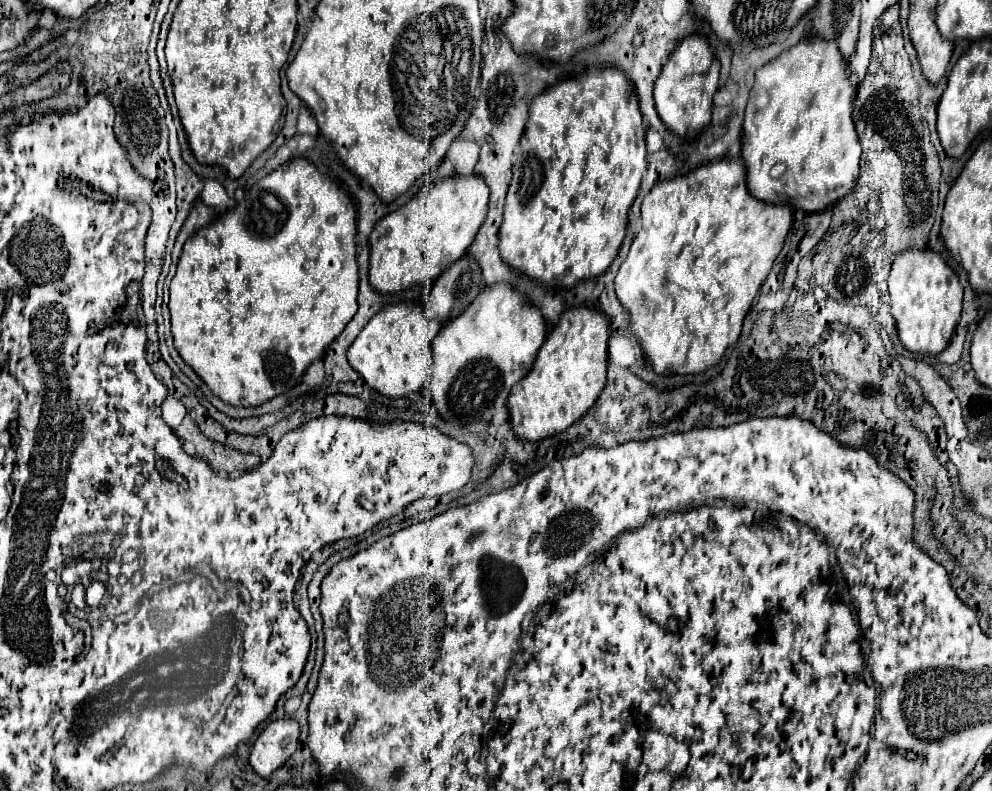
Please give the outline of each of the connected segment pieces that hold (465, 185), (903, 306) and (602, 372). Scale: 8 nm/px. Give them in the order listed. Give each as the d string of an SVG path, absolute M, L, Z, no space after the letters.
M478 175L448 177L423 186L414 201L380 219L370 235L368 277L374 291L398 293L424 281L436 281L446 267L468 253L486 219L488 195L488 185Z
M926 249L926 251L904 251L898 255L890 279L890 315L896 321L898 339L912 353L942 353L958 325L962 309L962 285L958 275L946 265L946 261Z
M575 307L561 314L558 325L554 327L550 337L540 347L536 363L532 365L532 371L516 387L512 387L508 395L512 431L520 441L540 441L556 433L562 433L572 423L576 423L584 415L584 411L588 411L596 403L596 399L600 397L606 385L608 337L610 337L610 319L604 317L604 313L598 309Z

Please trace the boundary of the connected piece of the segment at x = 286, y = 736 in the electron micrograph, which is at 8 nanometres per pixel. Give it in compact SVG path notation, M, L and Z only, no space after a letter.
M282 717L266 725L250 749L250 765L258 775L270 775L296 751L300 725L296 719Z

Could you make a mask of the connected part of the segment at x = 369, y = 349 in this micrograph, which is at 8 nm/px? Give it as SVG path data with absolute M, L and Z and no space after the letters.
M412 303L388 305L376 313L348 349L350 367L380 395L400 399L416 393L432 375L432 341L440 331L436 315Z

